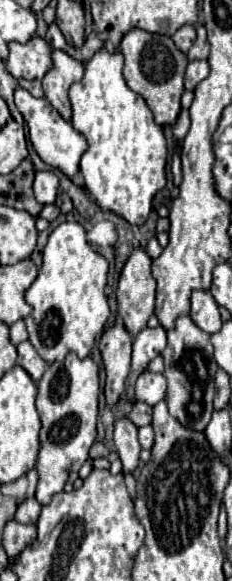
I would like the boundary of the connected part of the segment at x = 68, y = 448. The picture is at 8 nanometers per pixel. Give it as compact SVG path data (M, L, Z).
M71 353L71 355L67 355L67 359L63 363L53 363L45 371L45 375L37 387L39 387L37 413L41 417L43 427L41 427L41 451L39 451L39 459L35 465L37 473L39 473L35 499L39 501L39 505L47 505L55 493L63 491L69 471L73 467L75 467L75 471L79 471L79 467L87 461L89 449L97 437L95 425L97 425L97 397L99 397L99 367L91 357L79 359L75 353Z

